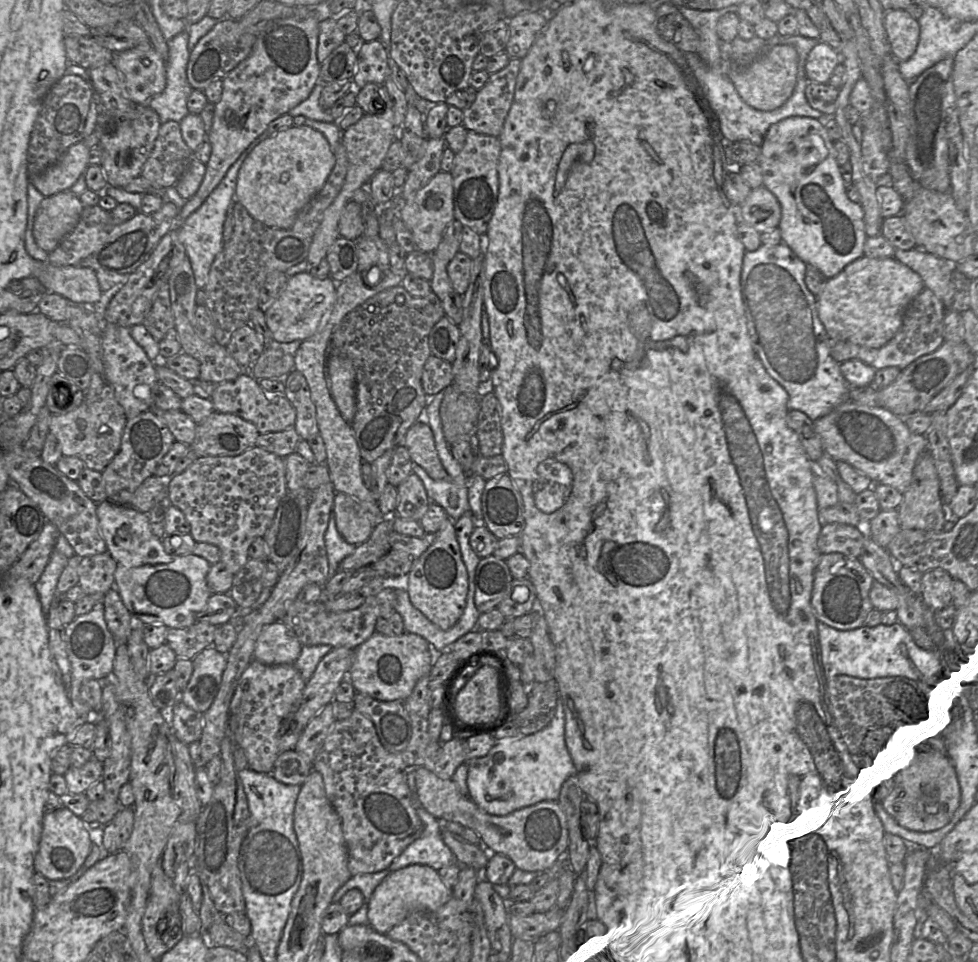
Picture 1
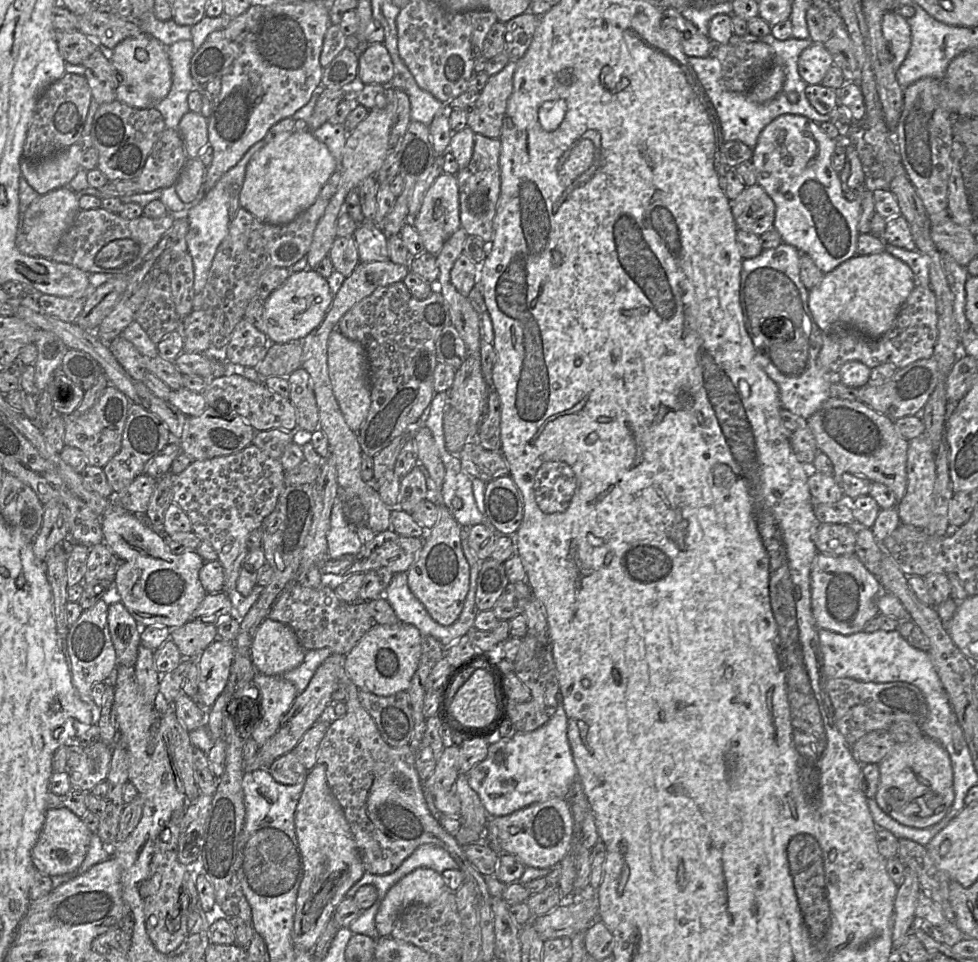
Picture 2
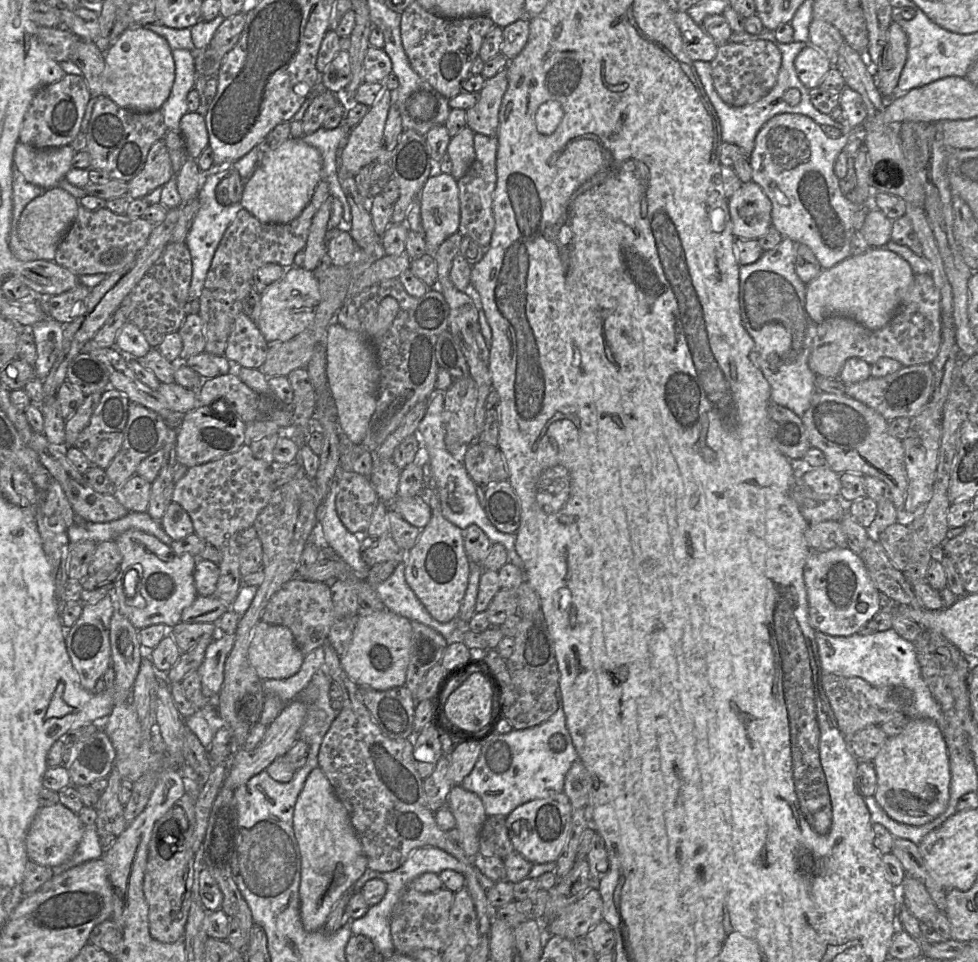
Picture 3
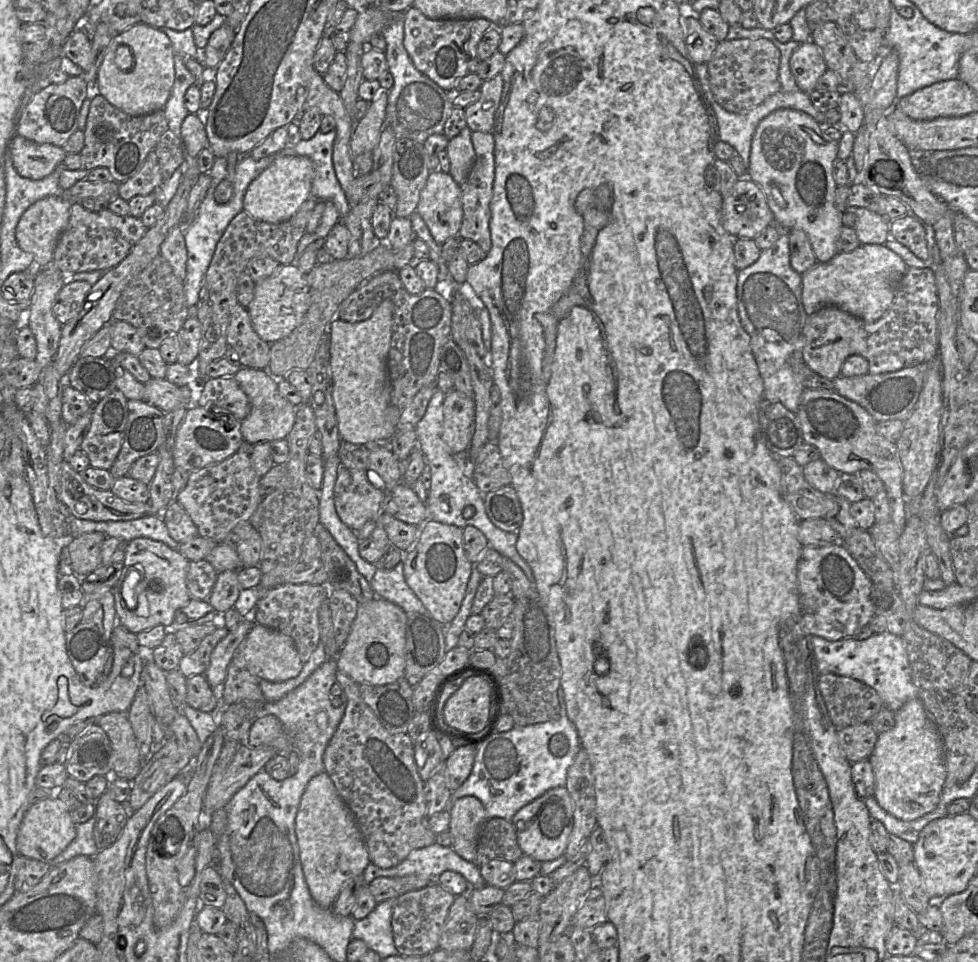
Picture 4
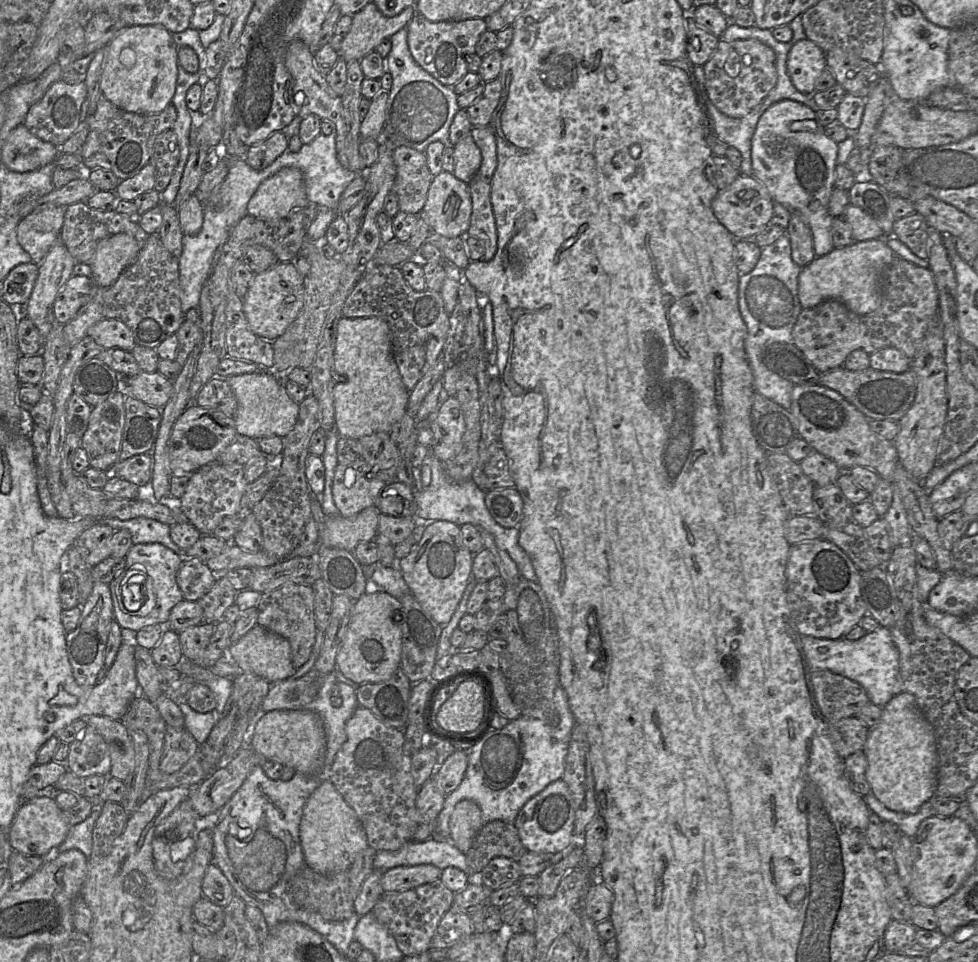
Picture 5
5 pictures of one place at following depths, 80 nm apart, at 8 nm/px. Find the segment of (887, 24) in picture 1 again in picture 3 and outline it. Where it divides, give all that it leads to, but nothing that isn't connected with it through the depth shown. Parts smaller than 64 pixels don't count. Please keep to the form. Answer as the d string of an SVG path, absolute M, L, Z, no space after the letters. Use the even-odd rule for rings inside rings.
M892 21L888 30L887 58L875 71L875 83L881 95L892 97L907 59L908 37L902 27Z

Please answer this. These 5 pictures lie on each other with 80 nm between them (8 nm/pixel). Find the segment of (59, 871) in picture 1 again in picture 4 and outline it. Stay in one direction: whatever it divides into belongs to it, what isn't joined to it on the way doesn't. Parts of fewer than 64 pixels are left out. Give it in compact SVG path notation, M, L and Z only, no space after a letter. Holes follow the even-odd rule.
M48 797L31 804L19 826L16 839L20 855L51 862L62 853L76 836L76 824L72 821L70 810L55 797Z

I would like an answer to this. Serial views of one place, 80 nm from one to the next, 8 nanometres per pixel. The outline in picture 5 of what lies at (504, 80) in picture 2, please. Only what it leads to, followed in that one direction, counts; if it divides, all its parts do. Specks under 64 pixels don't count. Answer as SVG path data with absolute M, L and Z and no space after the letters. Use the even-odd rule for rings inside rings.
M500 78L484 83L483 94L465 109L473 127L484 127L491 124L501 97L501 91L502 83Z

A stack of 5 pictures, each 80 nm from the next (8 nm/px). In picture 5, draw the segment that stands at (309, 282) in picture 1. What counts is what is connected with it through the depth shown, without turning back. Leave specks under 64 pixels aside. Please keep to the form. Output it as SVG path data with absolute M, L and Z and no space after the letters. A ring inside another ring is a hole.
M278 262L255 274L242 299L243 312L250 329L262 339L276 340L295 321L304 305L304 277L290 262Z

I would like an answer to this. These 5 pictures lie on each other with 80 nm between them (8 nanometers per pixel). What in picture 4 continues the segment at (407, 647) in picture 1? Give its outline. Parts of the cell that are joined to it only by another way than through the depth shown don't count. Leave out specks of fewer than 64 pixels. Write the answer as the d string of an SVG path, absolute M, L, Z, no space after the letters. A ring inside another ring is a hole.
M374 592L373 599L358 605L357 614L351 625L351 629L347 637L347 640L344 646L342 647L342 649L340 650L340 652L338 652L337 654L337 668L338 670L346 674L348 677L350 677L352 680L354 680L358 685L369 684L372 686L382 686L382 685L390 684L390 683L395 682L400 677L404 676L405 660L406 660L405 659L405 646L406 646L406 612L397 604L390 602L386 599L377 597Z

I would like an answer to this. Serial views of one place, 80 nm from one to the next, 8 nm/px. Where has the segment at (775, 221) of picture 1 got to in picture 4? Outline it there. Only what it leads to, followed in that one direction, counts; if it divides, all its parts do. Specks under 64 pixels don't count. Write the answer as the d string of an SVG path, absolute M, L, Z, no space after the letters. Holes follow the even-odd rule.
M740 178L723 197L721 223L734 239L754 239L774 223L774 217L761 188L749 178Z

